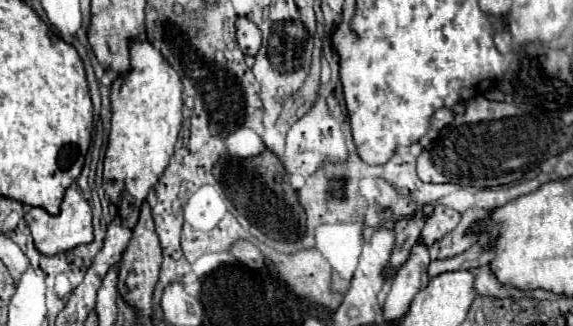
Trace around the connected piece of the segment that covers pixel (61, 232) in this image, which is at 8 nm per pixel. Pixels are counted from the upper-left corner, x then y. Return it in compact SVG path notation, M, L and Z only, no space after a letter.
M70 186L66 190L66 196L62 200L58 216L52 216L52 214L48 214L42 208L30 208L24 218L26 218L28 228L32 232L36 250L40 254L44 254L44 256L54 256L54 254L60 254L60 252L68 252L68 250L80 246L80 244L90 244L94 240L90 204L82 198L82 194L78 192L78 188L74 188L74 186Z

